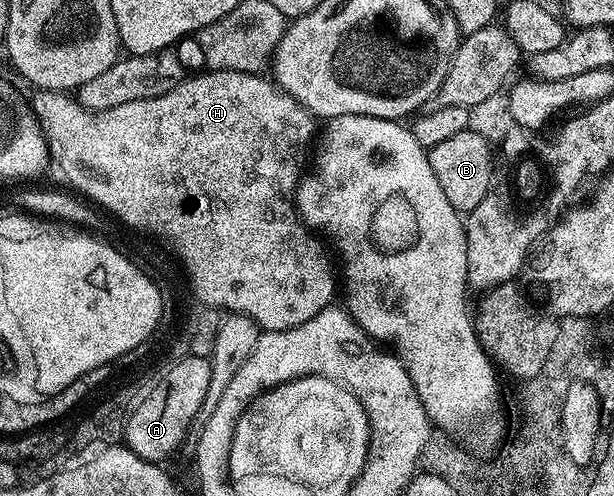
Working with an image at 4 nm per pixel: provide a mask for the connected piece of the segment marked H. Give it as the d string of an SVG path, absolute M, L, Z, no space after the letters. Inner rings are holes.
M207 70L202 73L196 78L187 76L183 82L164 95L132 100L108 110L89 110L61 90L36 89L33 108L46 133L50 157L54 165L55 162L59 165L60 172L67 177L67 182L72 187L67 186L91 202L99 198L97 206L103 210L107 209L125 225L132 226L135 230L148 230L149 233L156 234L161 241L168 242L187 273L187 282L191 285L197 301L204 302L207 306L216 306L217 309L223 310L222 312L245 314L252 318L263 332L288 330L297 324L303 324L305 320L311 320L313 316L317 316L317 312L332 305L334 298L331 297L334 294L336 297L337 294L337 274L336 271L335 274L331 271L331 262L323 251L324 243L304 226L303 219L295 209L295 190L299 187L301 171L304 169L303 157L307 154L307 145L310 144L311 137L314 134L316 137L317 134L316 119L301 103L293 100L293 96L279 89L274 81L267 79L266 82L259 74L246 74L236 70Z

